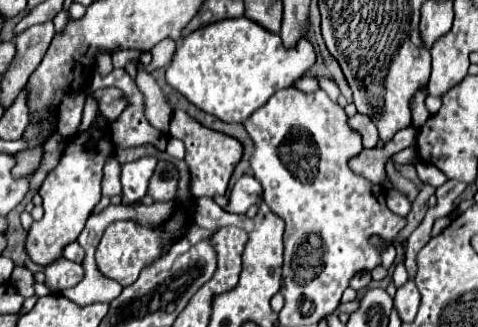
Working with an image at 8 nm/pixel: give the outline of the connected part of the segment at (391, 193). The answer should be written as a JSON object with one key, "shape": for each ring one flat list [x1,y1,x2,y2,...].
{"shape":[[395,188,387,191,386,205,391,211,404,217,407,216,411,210,411,202]]}

